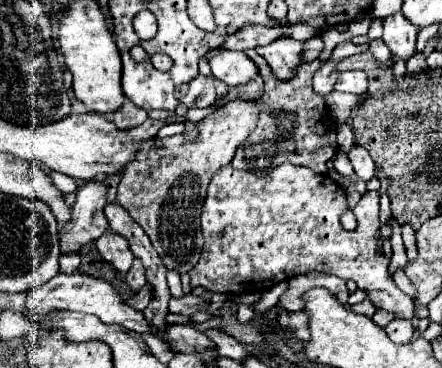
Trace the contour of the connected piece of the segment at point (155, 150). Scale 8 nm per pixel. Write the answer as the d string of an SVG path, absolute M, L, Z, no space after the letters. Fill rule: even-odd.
M232 100L196 124L196 140L186 140L182 134L170 138L150 138L144 142L144 146L140 146L136 162L124 170L116 202L132 216L136 224L142 226L168 270L186 274L198 264L204 246L200 212L208 182L216 170L230 164L240 142L244 142L244 138L256 126L256 118L258 106L254 100Z

